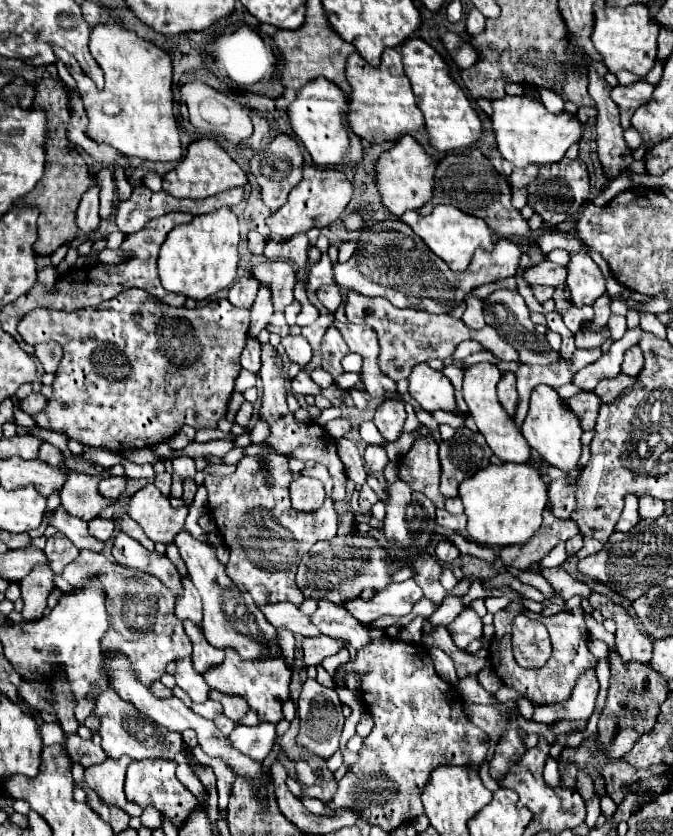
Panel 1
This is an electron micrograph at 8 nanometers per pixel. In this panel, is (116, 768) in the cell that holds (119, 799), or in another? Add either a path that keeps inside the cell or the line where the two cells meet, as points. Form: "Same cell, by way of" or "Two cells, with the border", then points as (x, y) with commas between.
Same cell, by way of (111, 784)

